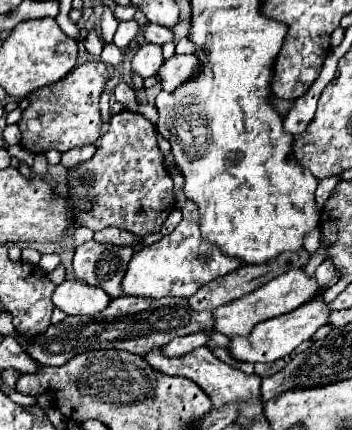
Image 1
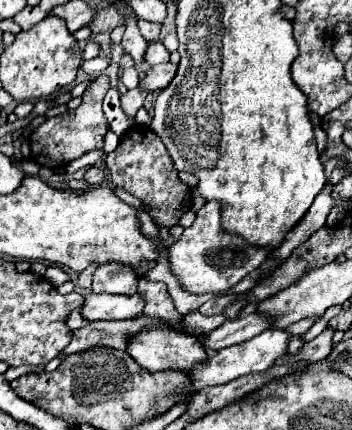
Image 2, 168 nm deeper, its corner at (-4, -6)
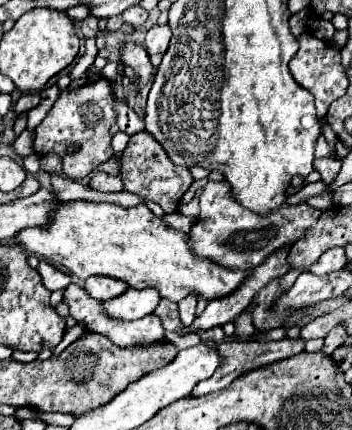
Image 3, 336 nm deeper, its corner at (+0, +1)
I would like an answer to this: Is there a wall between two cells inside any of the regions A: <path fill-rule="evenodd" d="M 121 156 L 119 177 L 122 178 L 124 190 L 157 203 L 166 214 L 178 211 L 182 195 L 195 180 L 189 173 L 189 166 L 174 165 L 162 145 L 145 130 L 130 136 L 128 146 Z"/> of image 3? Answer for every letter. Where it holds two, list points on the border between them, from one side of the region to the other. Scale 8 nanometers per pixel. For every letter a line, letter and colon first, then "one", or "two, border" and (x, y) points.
A: one

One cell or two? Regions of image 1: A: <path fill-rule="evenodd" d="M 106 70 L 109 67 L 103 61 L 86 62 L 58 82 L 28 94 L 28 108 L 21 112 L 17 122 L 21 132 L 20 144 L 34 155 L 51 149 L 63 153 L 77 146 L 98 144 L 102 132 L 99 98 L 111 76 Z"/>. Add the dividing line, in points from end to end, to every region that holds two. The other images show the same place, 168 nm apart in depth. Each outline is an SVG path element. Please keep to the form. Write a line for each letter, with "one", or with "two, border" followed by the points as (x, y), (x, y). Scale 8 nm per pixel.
A: one

